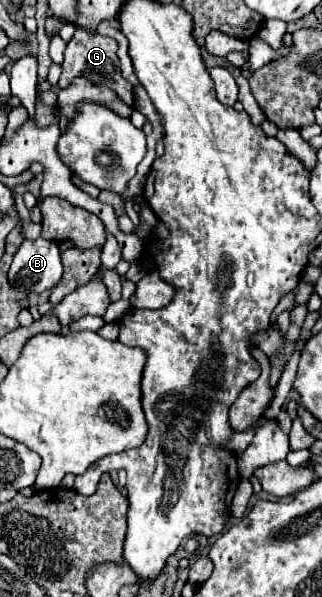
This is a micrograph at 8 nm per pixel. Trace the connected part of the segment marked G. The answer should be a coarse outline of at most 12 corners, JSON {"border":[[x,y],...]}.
{"border":[[75,30],[59,88],[79,76],[133,106],[115,38]]}

